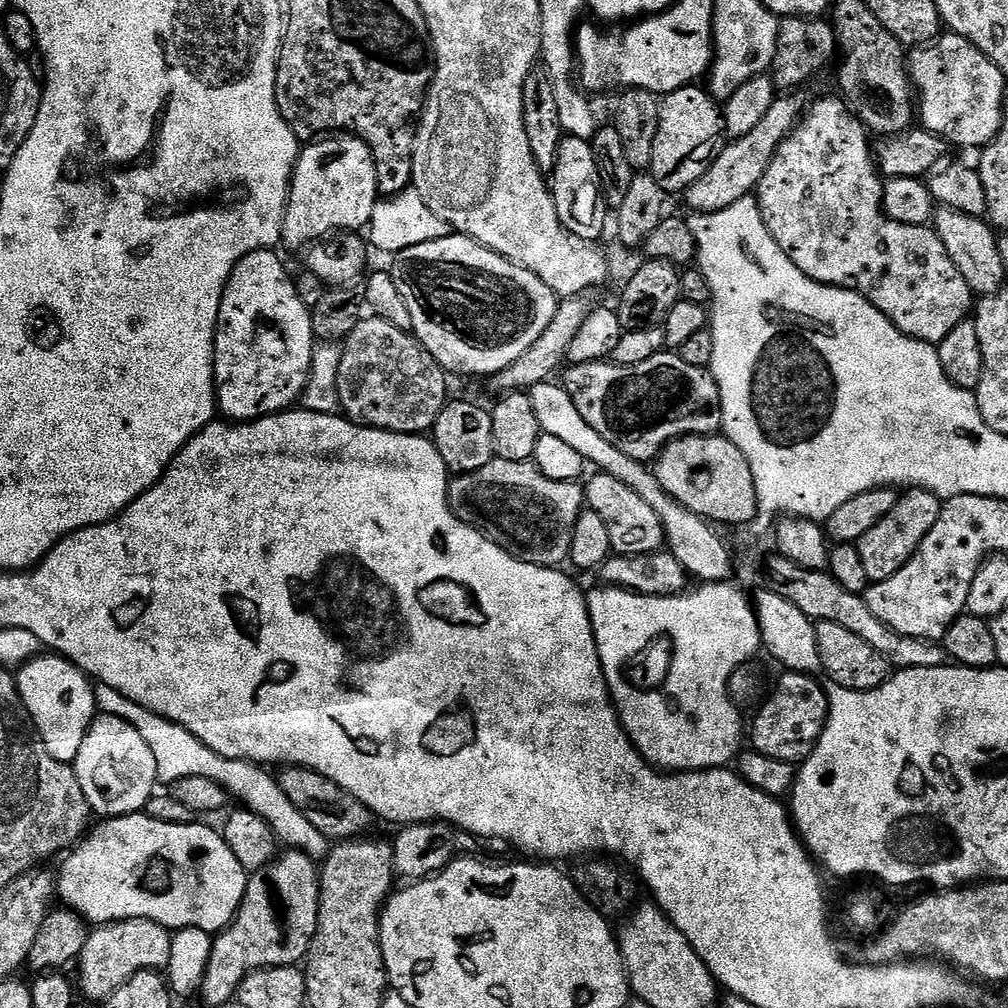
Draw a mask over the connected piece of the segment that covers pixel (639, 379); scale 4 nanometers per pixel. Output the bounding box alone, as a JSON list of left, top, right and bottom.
[563,350,724,461]

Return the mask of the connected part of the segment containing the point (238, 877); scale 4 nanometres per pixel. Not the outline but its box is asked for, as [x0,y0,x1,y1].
[58,811,249,996]

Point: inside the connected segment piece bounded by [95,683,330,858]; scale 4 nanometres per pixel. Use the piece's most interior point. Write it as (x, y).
(177, 754)

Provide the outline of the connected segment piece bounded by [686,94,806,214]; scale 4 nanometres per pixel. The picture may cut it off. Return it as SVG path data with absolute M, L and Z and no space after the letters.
M800 94L781 95L772 103L770 110L766 110L762 122L758 122L758 126L750 130L750 134L735 137L731 142L725 143L710 170L706 170L706 174L702 174L698 182L689 186L686 199L692 207L691 211L703 214L726 210L726 206L734 206L734 202L753 195L759 189L760 179L766 174L778 146L782 146L784 139L796 129L805 108L806 103L804 104Z

